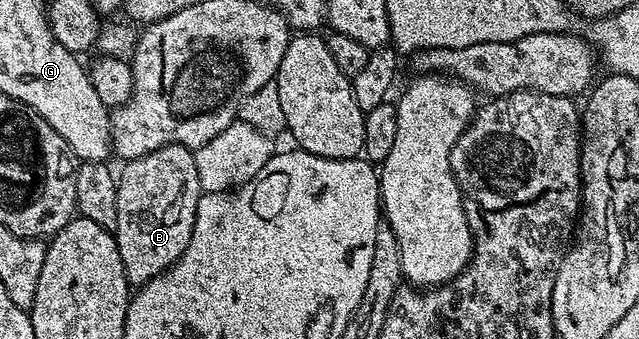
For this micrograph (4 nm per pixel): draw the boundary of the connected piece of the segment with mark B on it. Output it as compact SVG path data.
M167 145L133 161L123 162L119 170L116 186L118 187L118 223L114 236L118 243L118 255L122 255L122 267L126 271L129 286L139 287L154 279L159 273L165 273L181 257L190 243L194 231L198 203L202 190L198 183L196 155L184 145Z

